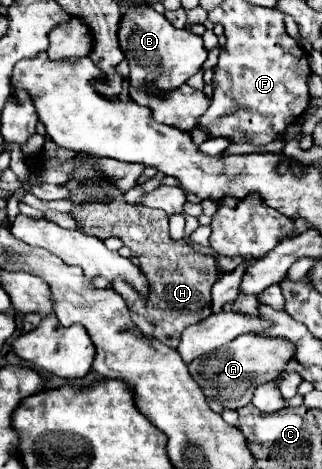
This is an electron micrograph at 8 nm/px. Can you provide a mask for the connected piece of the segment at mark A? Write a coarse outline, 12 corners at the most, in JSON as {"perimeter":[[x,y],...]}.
{"perimeter":[[242,334],[192,374],[236,410],[294,356],[284,338]]}

